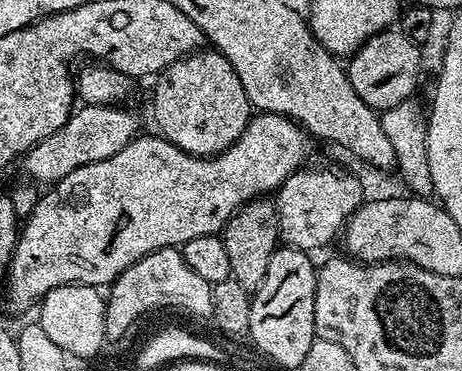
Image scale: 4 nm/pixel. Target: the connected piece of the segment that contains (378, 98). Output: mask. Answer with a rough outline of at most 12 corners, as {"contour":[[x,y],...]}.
{"contour":[[379,31],[347,60],[377,113],[417,94],[421,44]]}

